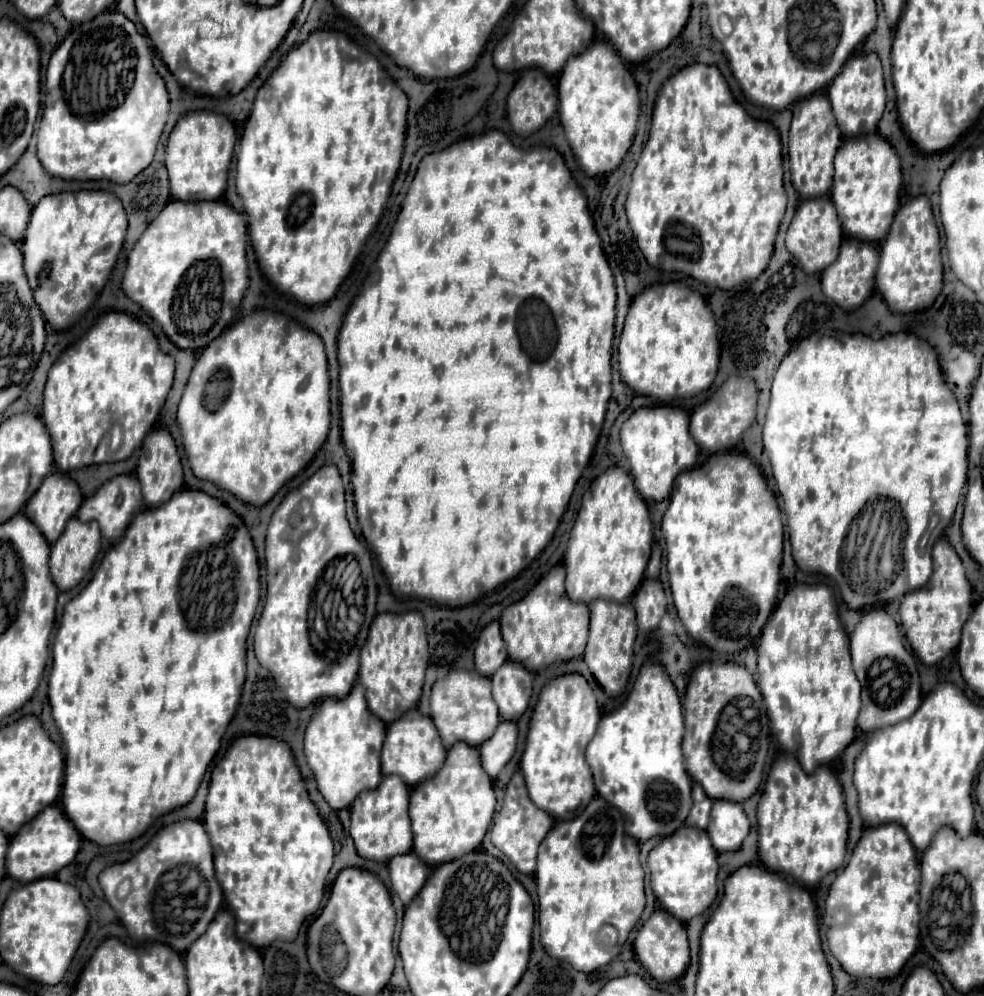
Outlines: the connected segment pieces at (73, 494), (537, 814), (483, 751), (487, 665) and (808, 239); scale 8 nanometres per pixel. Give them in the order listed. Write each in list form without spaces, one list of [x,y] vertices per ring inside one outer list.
[[[51,474],[43,480],[43,488],[31,496],[25,516],[43,532],[45,540],[53,544],[65,530],[65,524],[77,514],[83,502],[77,482],[69,476]]]
[[[515,772],[515,776],[511,778],[507,790],[505,790],[505,800],[503,800],[503,808],[495,818],[493,830],[491,830],[491,842],[509,858],[509,862],[517,868],[517,872],[521,874],[533,874],[535,872],[535,856],[537,856],[537,848],[543,840],[543,836],[547,836],[547,832],[553,826],[553,818],[535,808],[535,804],[531,802],[527,788],[525,788],[525,780],[521,772]]]
[[[501,722],[495,730],[495,736],[479,748],[481,766],[483,770],[495,780],[499,772],[505,768],[505,764],[513,758],[517,750],[517,724],[515,722]]]
[[[491,622],[489,626],[483,628],[483,632],[477,640],[475,670],[481,676],[491,678],[503,662],[507,662],[507,648],[505,648],[501,632],[499,632],[499,622]]]
[[[829,198],[805,200],[799,204],[795,218],[787,230],[787,250],[799,260],[805,274],[819,274],[823,268],[835,262],[839,246],[843,240],[843,230],[839,228],[839,218],[835,216],[835,206]]]

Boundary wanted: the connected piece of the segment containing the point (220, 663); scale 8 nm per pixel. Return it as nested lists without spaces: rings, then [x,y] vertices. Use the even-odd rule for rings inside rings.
[[[185,488],[181,492],[175,492],[175,496],[167,504],[139,512],[139,516],[135,516],[135,520],[131,522],[131,528],[127,528],[127,536],[123,536],[123,540],[105,554],[105,558],[101,560],[99,568],[93,574],[93,580],[83,588],[83,592],[79,596],[75,596],[65,606],[65,612],[61,618],[61,628],[53,642],[53,664],[51,664],[51,672],[49,672],[49,680],[47,680],[47,694],[49,694],[53,720],[57,724],[59,736],[65,744],[65,784],[63,784],[61,804],[63,804],[65,816],[73,822],[73,826],[77,828],[77,832],[83,838],[87,838],[99,846],[131,842],[131,840],[139,838],[141,834],[145,834],[147,828],[159,816],[169,814],[193,800],[193,796],[207,772],[209,762],[213,760],[213,756],[217,754],[217,750],[221,746],[221,738],[223,738],[229,722],[233,720],[233,714],[235,714],[239,698],[241,698],[241,690],[243,690],[243,684],[247,678],[247,668],[245,668],[247,636],[249,636],[249,630],[253,624],[255,610],[259,606],[259,592],[261,592],[261,584],[259,584],[257,552],[253,548],[249,530],[243,524],[243,520],[239,516],[235,516],[235,512],[229,506],[219,504],[217,498],[213,498],[201,490]],[[207,628],[219,628],[219,632],[191,632],[191,630],[207,630]]]

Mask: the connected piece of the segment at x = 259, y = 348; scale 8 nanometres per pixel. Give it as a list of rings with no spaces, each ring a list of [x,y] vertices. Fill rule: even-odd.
[[[253,312],[251,316],[239,320],[237,324],[233,324],[231,328],[227,328],[227,332],[223,332],[223,336],[219,336],[219,340],[213,340],[197,358],[193,372],[189,376],[189,382],[185,386],[183,398],[179,402],[179,410],[177,410],[177,422],[181,428],[181,438],[183,438],[183,448],[187,456],[197,456],[197,458],[213,458],[213,456],[247,456],[245,464],[191,464],[191,470],[197,478],[201,480],[209,480],[215,486],[227,490],[229,494],[237,496],[241,502],[245,504],[253,504],[253,506],[263,506],[267,504],[277,492],[279,488],[291,480],[293,476],[297,476],[315,456],[315,452],[323,446],[323,442],[327,440],[329,434],[329,424],[331,424],[331,410],[329,410],[329,364],[327,364],[327,356],[325,356],[325,348],[321,338],[295,324],[293,320],[285,318],[283,314],[275,314],[275,312]]]

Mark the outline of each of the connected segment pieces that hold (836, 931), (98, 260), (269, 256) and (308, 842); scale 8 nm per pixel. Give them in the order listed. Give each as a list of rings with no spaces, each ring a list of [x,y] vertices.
[[[899,824],[867,828],[847,868],[835,878],[825,902],[823,924],[829,950],[841,968],[857,978],[893,978],[920,946],[919,864]]]
[[[93,190],[79,194],[45,196],[31,214],[21,242],[23,268],[35,304],[55,332],[67,330],[95,304],[103,290],[127,232],[127,214],[119,198]]]
[[[325,30],[313,32],[309,40],[297,48],[293,48],[281,62],[281,66],[269,76],[263,88],[257,92],[253,112],[245,122],[243,136],[239,142],[237,154],[237,192],[243,200],[244,214],[247,221],[247,232],[251,238],[251,246],[257,254],[257,262],[267,276],[267,280],[283,294],[293,296],[297,302],[305,306],[319,306],[329,302],[339,284],[347,278],[357,254],[361,252],[365,240],[371,236],[373,228],[377,226],[385,204],[391,194],[393,180],[397,176],[401,154],[403,154],[403,140],[405,140],[405,126],[407,126],[407,96],[395,86],[385,70],[381,70],[379,62],[353,44],[343,34],[327,34]]]
[[[237,738],[213,770],[203,822],[213,846],[215,878],[237,920],[237,936],[257,950],[275,940],[293,942],[301,924],[321,906],[325,878],[333,864],[333,842],[315,804],[309,800],[289,746],[275,738]]]

